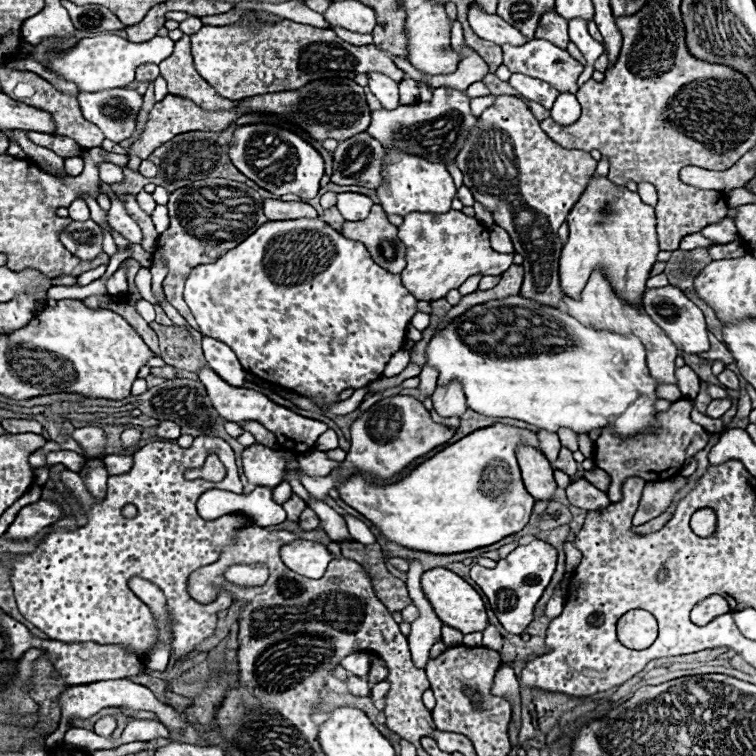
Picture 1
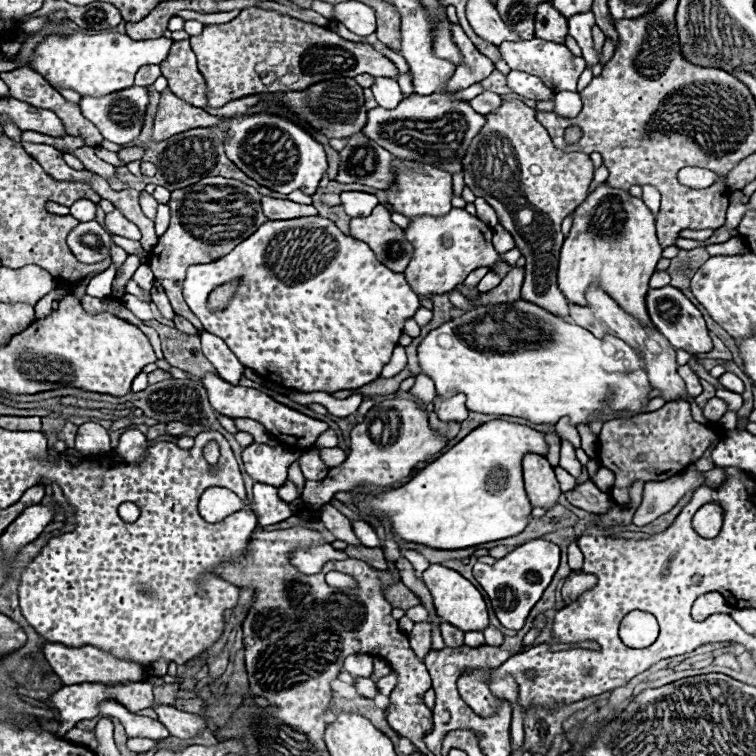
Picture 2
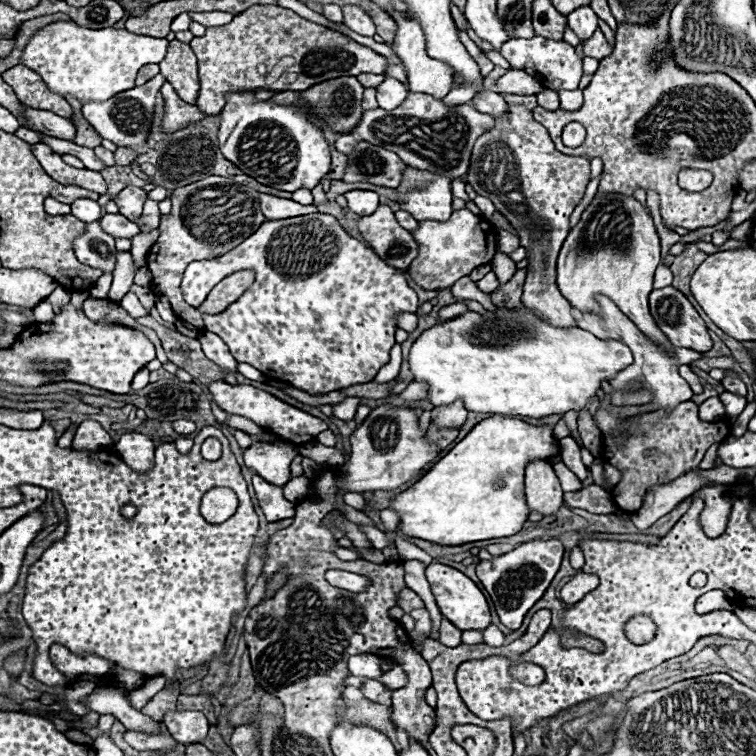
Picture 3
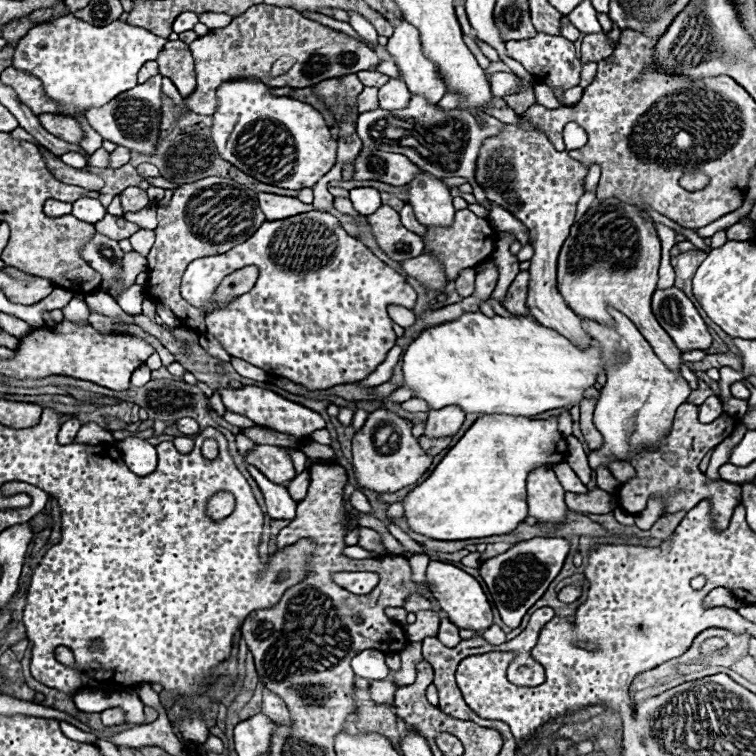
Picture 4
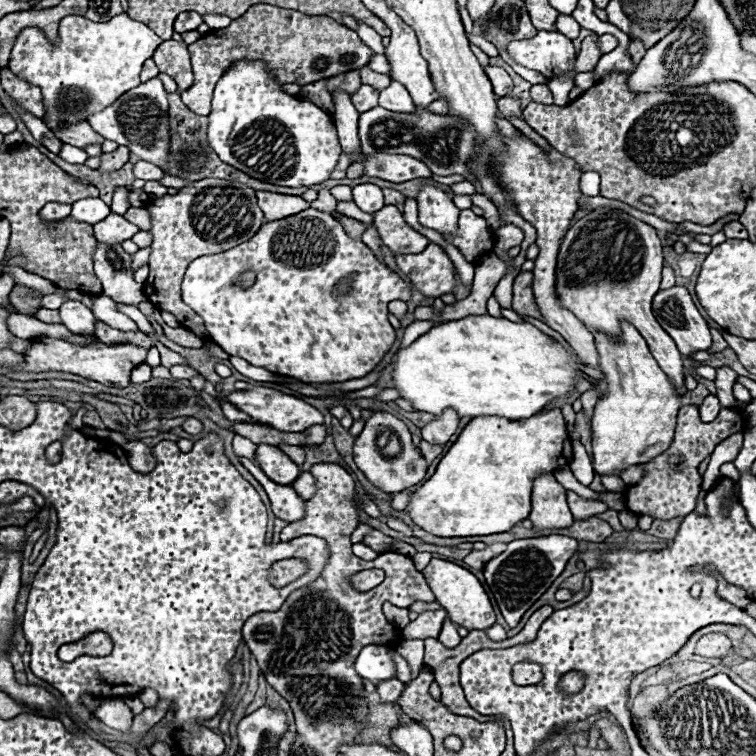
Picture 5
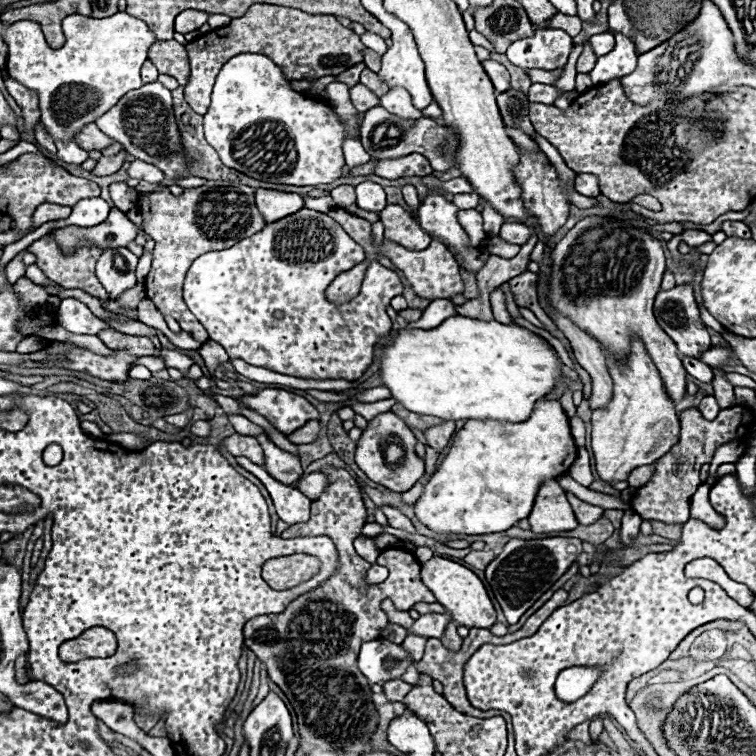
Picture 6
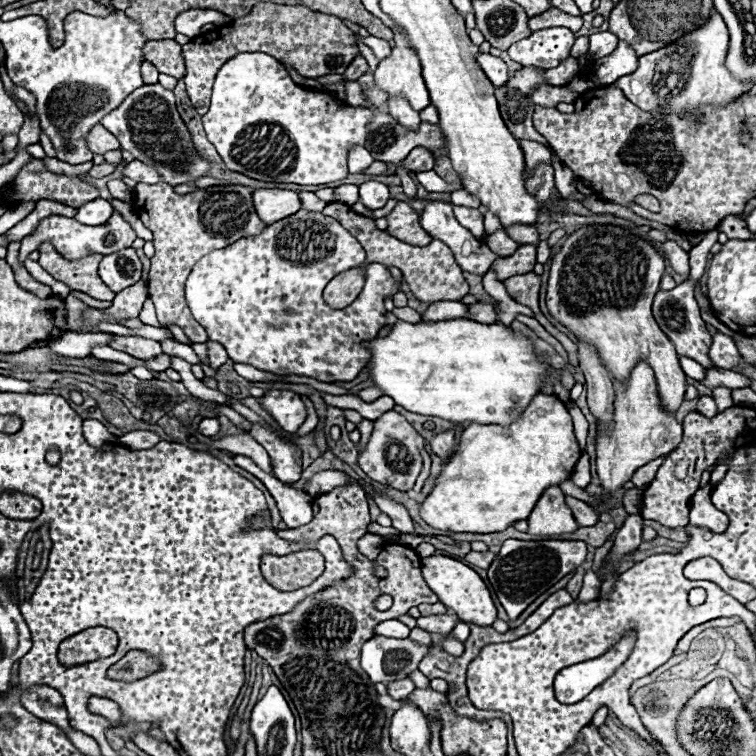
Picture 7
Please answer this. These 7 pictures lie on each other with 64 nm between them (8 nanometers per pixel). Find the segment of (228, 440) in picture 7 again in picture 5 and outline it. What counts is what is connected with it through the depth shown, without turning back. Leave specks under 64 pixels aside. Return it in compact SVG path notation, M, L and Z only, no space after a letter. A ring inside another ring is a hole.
M234 436L234 440L232 440L232 448L234 448L234 452L238 454L238 456L246 456L246 458L254 458L254 454L256 454L256 444L254 442L250 442L248 438L244 438L244 436Z

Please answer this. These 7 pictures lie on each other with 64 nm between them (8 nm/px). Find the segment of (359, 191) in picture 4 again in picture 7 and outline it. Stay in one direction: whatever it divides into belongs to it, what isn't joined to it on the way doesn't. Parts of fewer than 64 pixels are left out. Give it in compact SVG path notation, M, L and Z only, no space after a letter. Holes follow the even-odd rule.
M364 182L358 186L360 188L360 202L370 208L370 210L378 210L388 202L388 186L384 186L382 182Z

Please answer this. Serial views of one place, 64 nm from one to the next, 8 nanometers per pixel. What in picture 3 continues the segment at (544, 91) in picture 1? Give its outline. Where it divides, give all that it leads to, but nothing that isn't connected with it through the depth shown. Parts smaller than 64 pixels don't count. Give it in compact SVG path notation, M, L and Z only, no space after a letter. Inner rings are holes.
M508 70L496 84L500 88L500 92L508 92L508 94L520 94L520 96L536 96L538 92L542 92L542 84L526 74L524 70Z

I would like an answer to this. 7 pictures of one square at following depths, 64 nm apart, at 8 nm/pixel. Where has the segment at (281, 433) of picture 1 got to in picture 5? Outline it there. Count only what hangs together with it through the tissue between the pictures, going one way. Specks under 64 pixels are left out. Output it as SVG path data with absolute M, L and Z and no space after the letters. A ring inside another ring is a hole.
M252 388L252 390L238 390L238 392L230 392L226 396L226 400L230 404L234 404L240 412L246 412L250 418L254 418L256 422L260 424L266 424L266 426L272 426L280 432L304 432L308 430L310 426L316 426L316 424L324 424L324 416L312 408L310 404L306 404L304 400L300 398L294 398L294 396L288 396L288 394L282 394L274 388Z

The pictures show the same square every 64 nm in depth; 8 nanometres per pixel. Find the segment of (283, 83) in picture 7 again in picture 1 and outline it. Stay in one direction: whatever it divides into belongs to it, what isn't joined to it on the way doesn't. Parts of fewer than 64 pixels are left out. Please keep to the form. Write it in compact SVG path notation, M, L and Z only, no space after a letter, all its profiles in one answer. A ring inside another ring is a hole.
M250 124L236 128L228 156L246 178L276 196L296 194L302 200L312 200L320 190L320 178L324 176L322 156L290 130L272 124Z

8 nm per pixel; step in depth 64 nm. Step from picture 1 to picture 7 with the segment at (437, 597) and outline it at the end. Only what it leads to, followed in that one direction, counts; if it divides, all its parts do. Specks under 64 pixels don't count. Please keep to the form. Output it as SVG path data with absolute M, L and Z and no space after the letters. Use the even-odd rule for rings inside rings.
M428 556L422 560L422 576L426 580L426 584L430 586L430 590L434 590L434 594L438 594L440 602L450 608L458 620L462 622L470 622L470 624L478 624L478 626L492 626L496 620L496 606L492 602L492 596L484 584L484 580L466 564L448 558L448 556Z

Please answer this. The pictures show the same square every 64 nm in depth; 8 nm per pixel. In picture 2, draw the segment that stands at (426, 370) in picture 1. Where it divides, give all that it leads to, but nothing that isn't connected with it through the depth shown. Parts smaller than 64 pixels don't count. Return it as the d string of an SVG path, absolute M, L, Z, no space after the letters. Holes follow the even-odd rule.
M418 374L416 376L416 384L410 388L410 392L420 398L424 404L432 402L434 396L436 396L436 390L434 390L434 382L430 378L426 378L426 374Z

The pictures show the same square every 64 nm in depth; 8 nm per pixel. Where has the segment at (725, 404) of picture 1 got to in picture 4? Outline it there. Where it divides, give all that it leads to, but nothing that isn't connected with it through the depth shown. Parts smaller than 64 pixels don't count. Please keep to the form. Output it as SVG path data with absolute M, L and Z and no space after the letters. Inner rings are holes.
M718 396L706 398L706 402L700 406L700 422L708 424L714 422L722 414L722 400Z

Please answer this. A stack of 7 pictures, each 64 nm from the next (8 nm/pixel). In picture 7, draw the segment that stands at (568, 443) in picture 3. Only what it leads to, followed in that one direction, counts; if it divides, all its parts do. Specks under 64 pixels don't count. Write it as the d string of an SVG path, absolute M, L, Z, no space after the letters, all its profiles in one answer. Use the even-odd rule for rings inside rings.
M582 452L578 464L574 466L574 472L572 472L570 480L580 488L586 488L590 484L590 462L588 462L588 454L586 452Z

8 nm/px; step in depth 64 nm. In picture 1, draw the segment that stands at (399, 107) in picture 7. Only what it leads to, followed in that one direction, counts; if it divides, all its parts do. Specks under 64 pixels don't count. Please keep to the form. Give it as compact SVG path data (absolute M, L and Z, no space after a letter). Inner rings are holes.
M368 74L368 86L372 94L380 100L382 108L398 108L398 84L392 78L388 78L386 74Z

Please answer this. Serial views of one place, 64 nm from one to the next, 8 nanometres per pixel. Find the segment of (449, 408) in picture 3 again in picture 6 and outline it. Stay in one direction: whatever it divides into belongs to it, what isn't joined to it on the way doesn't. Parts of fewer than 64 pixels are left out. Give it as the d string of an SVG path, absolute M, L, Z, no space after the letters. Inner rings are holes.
M446 420L446 422L438 424L438 426L426 428L426 430L424 430L424 436L426 436L428 446L436 448L438 452L442 452L442 450L448 446L448 442L450 442L450 438L452 438L454 432L456 432L454 420Z

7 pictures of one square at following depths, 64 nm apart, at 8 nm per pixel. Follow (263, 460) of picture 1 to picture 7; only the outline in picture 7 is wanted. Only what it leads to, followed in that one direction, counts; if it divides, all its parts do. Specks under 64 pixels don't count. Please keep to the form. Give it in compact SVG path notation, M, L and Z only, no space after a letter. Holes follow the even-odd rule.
M254 424L250 434L268 450L272 462L272 474L286 484L292 484L300 478L302 472L302 454L300 448L292 442L290 436L278 438L270 430Z

